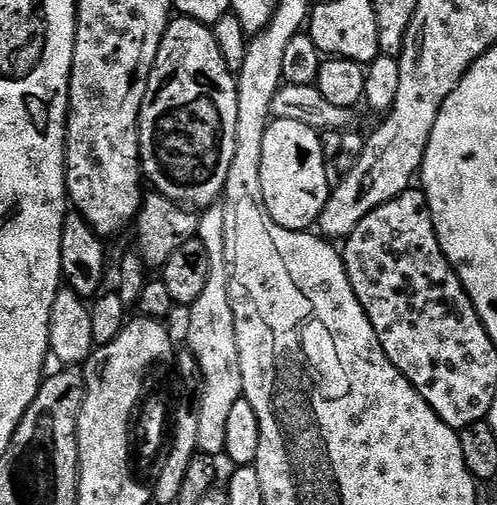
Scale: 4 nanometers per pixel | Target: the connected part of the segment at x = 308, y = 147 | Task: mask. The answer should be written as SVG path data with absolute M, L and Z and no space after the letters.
M274 119L270 123L263 138L261 199L279 226L304 232L320 221L323 206L327 206L331 195L331 180L329 184L329 172L325 164L327 157L323 154L317 130L297 121Z

